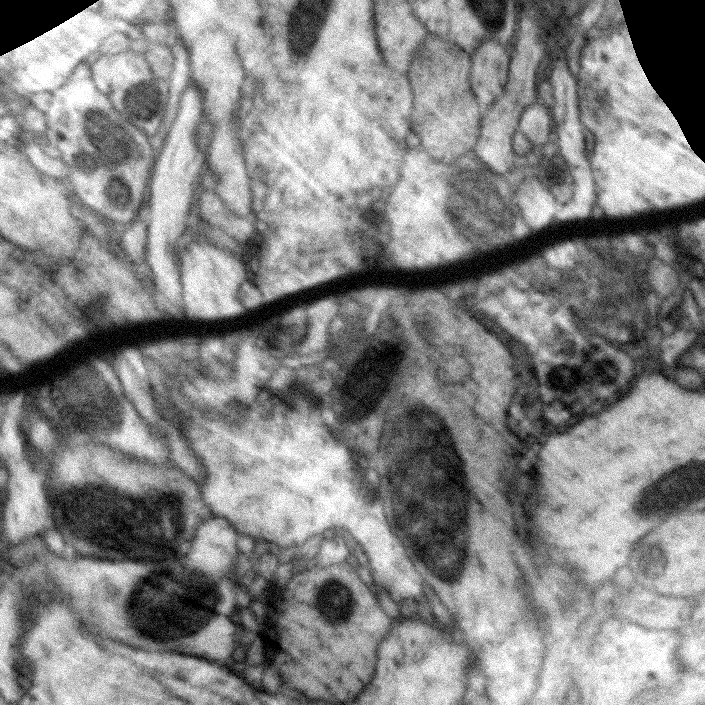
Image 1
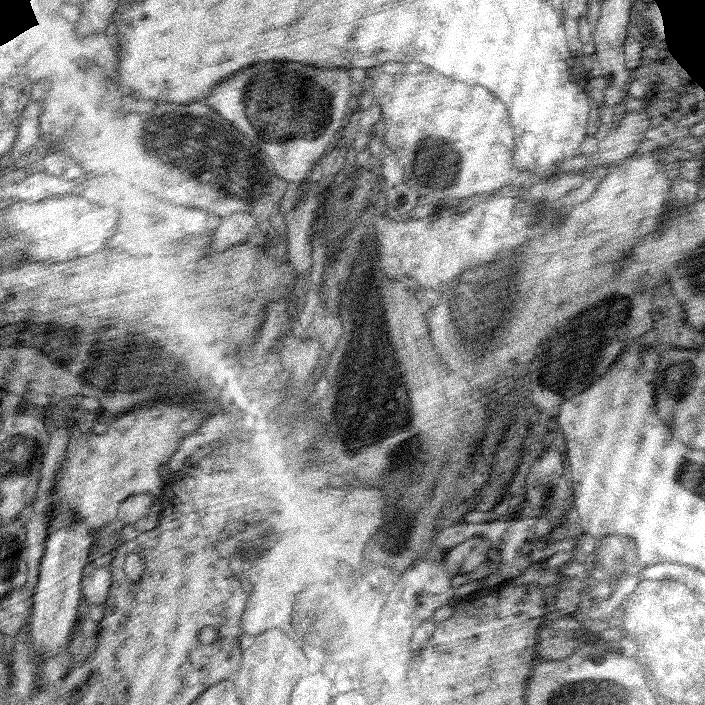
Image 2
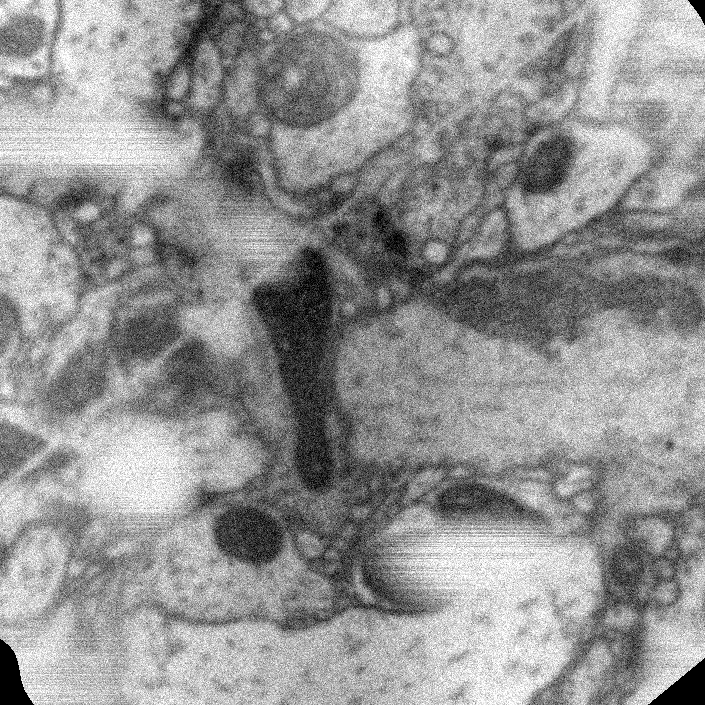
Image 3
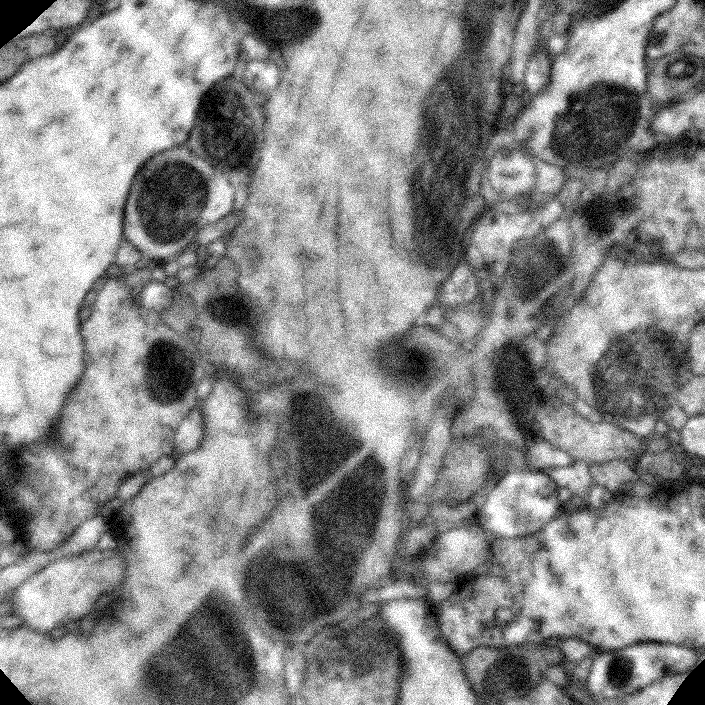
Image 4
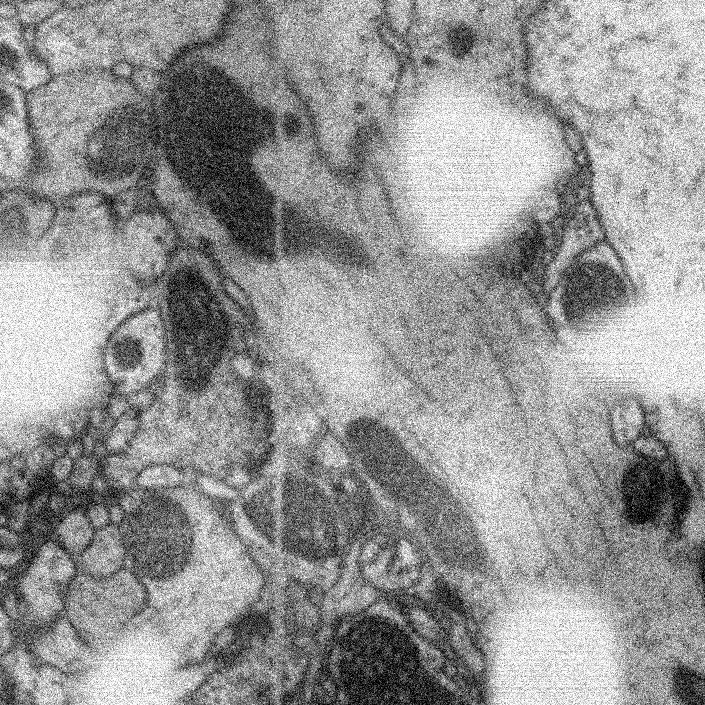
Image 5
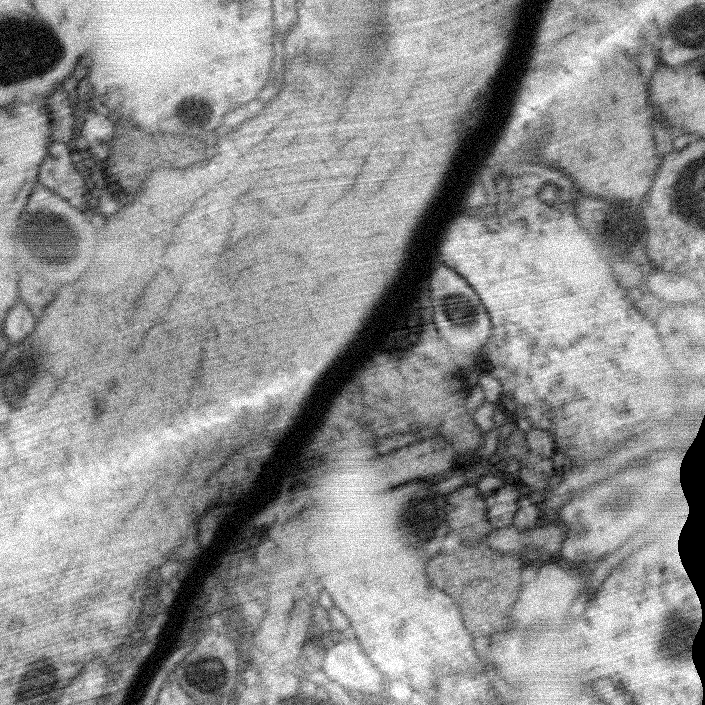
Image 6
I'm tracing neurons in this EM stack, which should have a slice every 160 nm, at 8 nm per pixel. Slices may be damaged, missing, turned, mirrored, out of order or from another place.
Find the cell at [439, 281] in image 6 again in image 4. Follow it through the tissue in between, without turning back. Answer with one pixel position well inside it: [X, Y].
[519, 505]

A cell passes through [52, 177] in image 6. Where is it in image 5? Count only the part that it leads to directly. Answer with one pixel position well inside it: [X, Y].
[584, 231]

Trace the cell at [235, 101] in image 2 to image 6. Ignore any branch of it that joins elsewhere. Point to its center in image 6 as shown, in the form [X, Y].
[54, 242]

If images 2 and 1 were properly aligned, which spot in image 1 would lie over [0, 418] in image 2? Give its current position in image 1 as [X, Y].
[78, 191]

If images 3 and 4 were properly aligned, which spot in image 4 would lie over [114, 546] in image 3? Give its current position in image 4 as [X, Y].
[137, 497]

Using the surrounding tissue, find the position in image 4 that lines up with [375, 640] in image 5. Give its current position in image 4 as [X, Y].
[583, 133]

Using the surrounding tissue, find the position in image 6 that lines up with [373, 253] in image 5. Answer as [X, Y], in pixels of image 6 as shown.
[297, 209]

